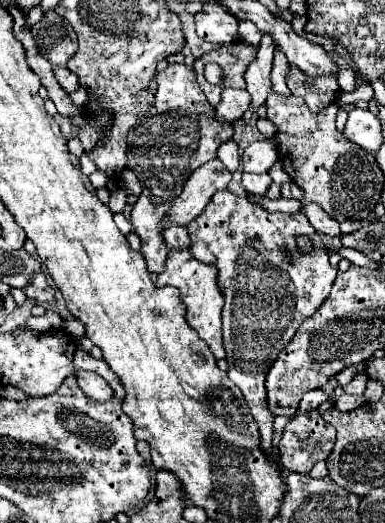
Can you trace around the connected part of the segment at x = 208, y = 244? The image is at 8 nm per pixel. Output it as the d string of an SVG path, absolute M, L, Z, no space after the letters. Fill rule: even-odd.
M226 189L216 191L206 209L188 223L188 233L192 255L202 263L218 267L218 283L226 297L222 325L228 377L240 387L246 405L258 423L262 453L278 465L280 477L284 477L286 469L282 469L282 463L272 449L274 415L266 405L266 373L278 359L278 353L292 341L300 323L314 315L330 295L338 269L328 263L324 243L304 213L268 213L250 199L238 197ZM292 233L314 233L312 251L294 251L294 245L298 247L298 237L292 239ZM280 247L292 251L290 261L280 255Z

